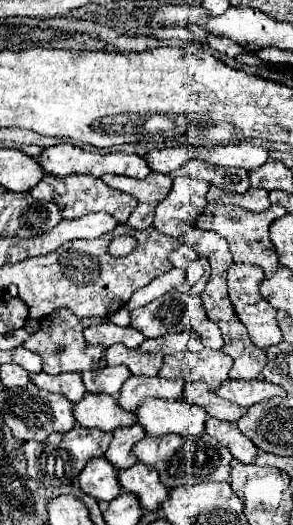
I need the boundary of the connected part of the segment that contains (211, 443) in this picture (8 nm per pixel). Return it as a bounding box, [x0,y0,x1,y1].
[134,432,232,488]

